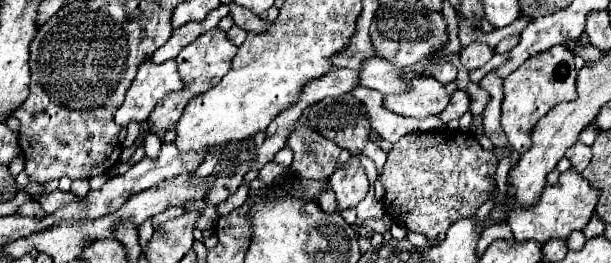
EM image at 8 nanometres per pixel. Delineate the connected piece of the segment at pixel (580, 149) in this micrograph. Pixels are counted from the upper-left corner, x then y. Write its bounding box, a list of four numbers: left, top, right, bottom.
[566,140,592,172]

